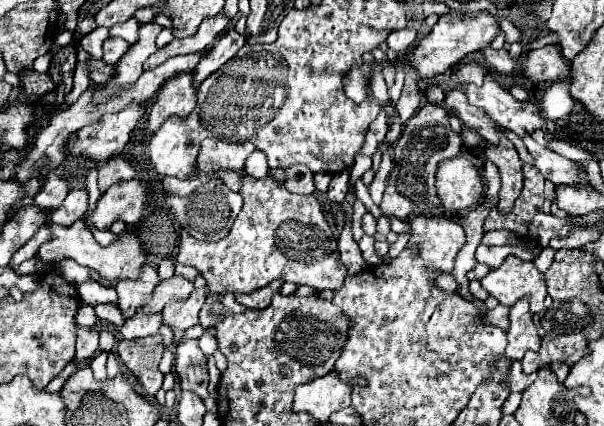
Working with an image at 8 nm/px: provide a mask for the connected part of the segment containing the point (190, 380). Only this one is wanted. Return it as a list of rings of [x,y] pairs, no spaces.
[[[182,341],[176,347],[176,365],[174,371],[180,379],[182,391],[192,391],[200,399],[208,397],[208,369],[206,369],[206,355],[200,351],[198,343]]]

